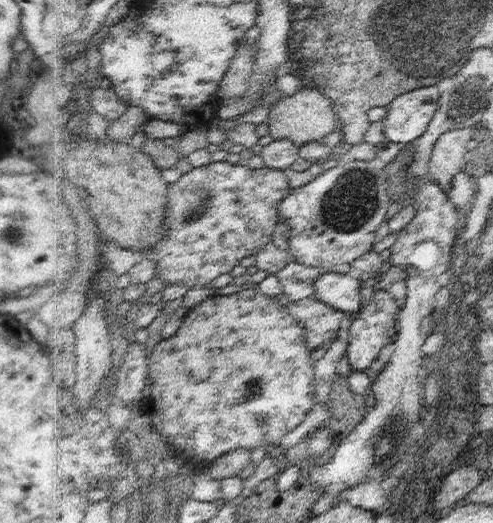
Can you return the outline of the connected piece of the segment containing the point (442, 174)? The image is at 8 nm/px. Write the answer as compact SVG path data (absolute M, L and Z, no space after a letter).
M473 128L450 130L434 148L430 164L431 178L447 192L453 188L455 176L467 166L467 152L471 140Z

